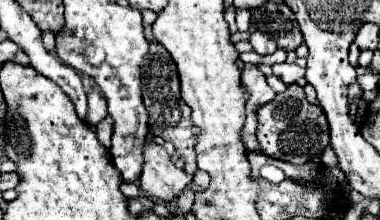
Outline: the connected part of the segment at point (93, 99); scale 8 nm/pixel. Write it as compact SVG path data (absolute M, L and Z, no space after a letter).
M93 89L89 95L89 111L87 111L87 123L91 125L97 125L101 119L105 119L107 115L107 101L99 95L97 89Z

